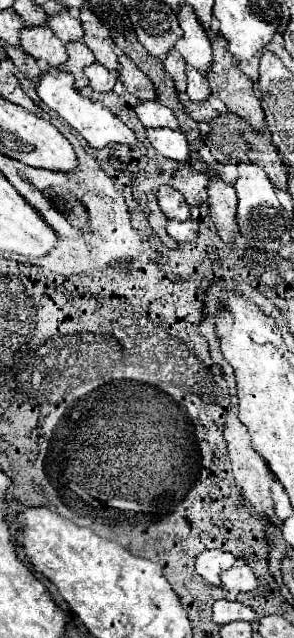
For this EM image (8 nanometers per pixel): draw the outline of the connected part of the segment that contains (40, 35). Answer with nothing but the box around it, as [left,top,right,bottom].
[21,27,65,67]

